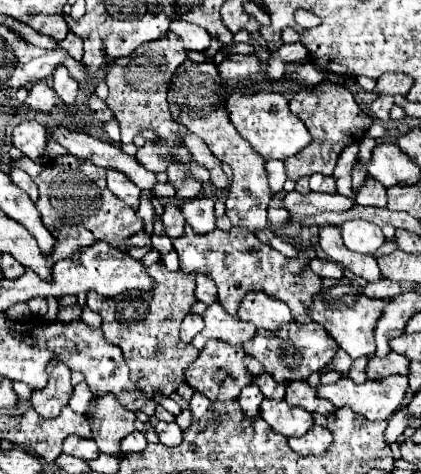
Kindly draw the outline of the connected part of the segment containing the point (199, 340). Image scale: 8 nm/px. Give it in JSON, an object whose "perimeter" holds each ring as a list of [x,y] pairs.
{"perimeter":[[[218,301],[212,303],[204,311],[202,317],[204,317],[204,331],[200,335],[196,335],[192,341],[200,349],[206,345],[208,339],[220,339],[230,345],[244,345],[246,341],[250,341],[256,335],[254,325],[250,325],[248,321],[242,321],[234,315],[228,315]]]}

